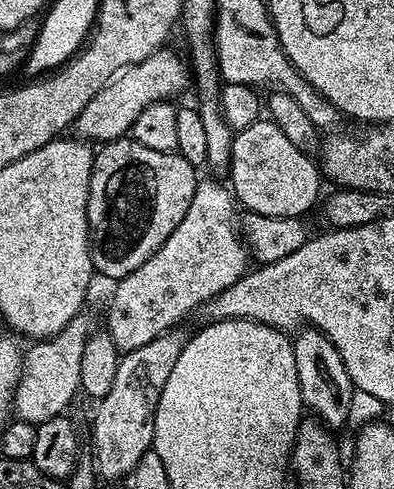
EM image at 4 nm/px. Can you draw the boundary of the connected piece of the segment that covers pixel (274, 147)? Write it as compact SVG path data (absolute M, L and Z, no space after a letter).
M260 118L253 126L234 133L231 138L231 167L229 169L229 187L238 203L244 204L247 212L256 212L262 216L302 216L320 199L319 180L321 172L316 161L306 156L293 142L289 142L286 132L282 132L270 118Z

